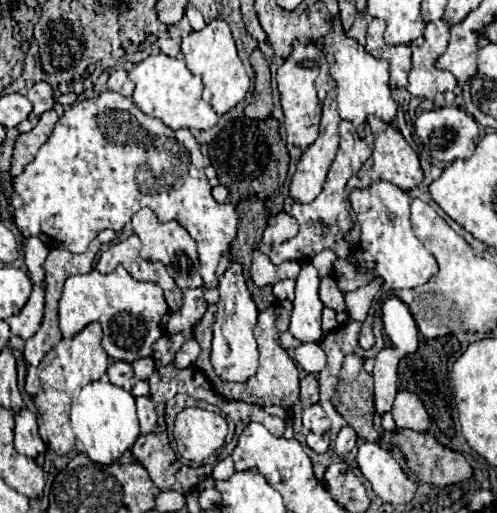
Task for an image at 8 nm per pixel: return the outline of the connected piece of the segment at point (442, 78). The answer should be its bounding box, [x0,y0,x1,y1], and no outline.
[407,21,457,99]

